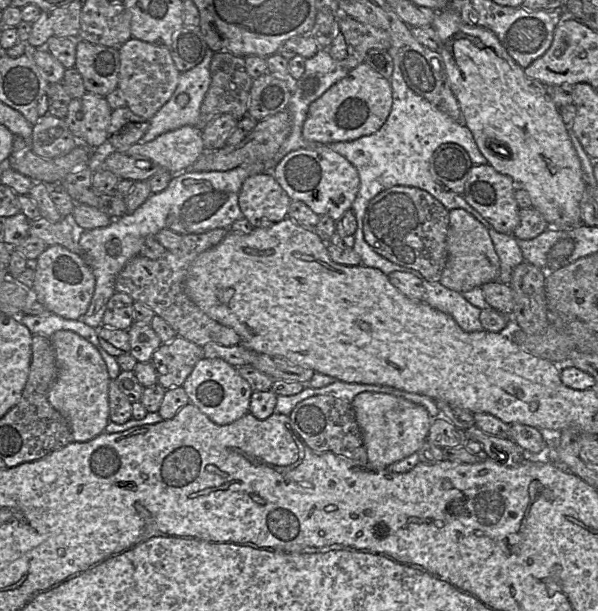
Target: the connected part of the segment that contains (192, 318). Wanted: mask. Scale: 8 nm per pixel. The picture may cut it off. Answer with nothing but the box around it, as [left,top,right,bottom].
[115,229,241,347]

